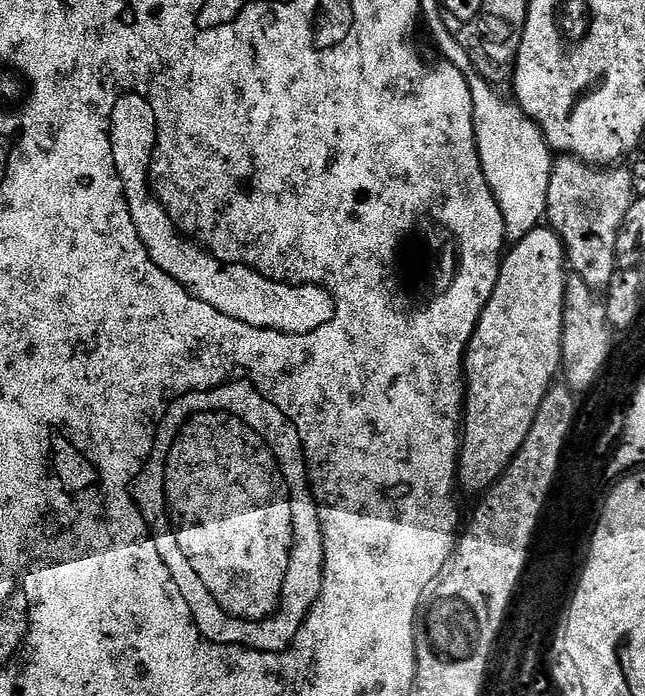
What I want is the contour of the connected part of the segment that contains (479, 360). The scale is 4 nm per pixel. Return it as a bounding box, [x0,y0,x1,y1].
[458,226,566,493]

